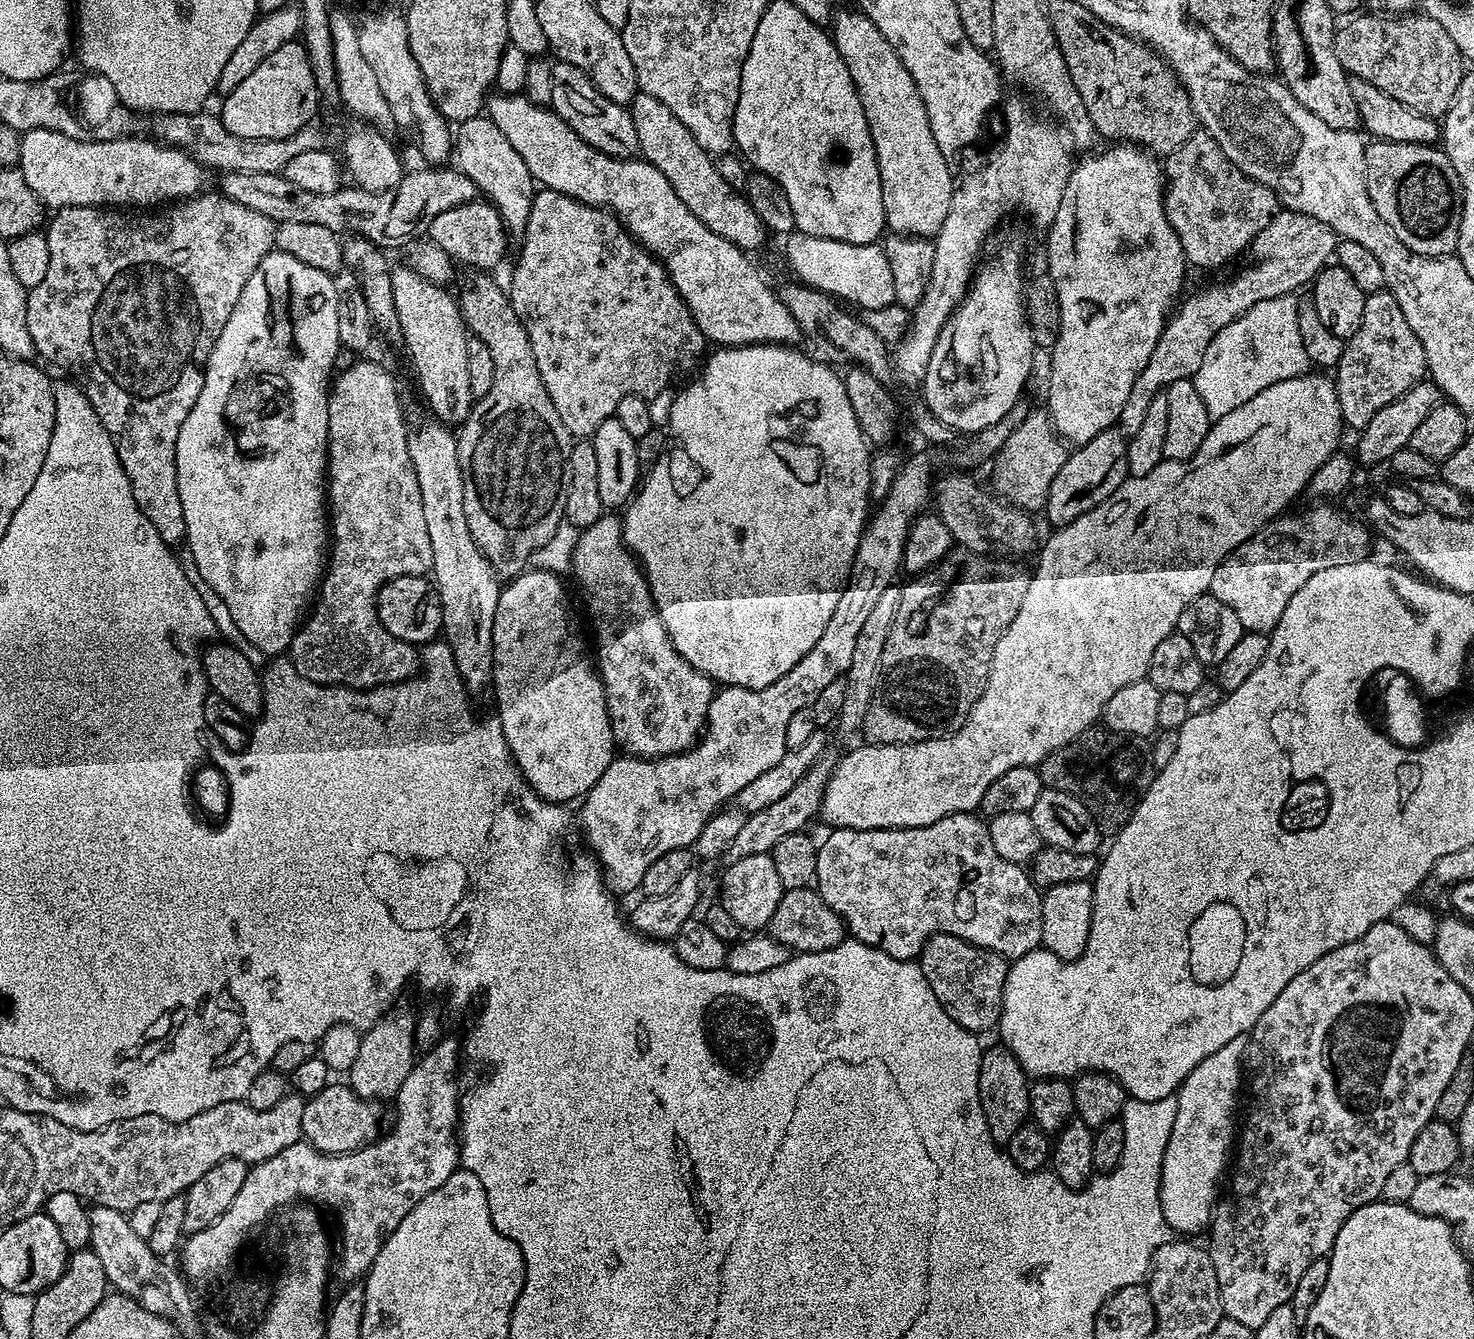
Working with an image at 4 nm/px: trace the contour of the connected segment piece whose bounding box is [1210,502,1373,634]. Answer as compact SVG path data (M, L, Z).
M1320 502L1305 512L1296 512L1293 516L1281 514L1268 521L1214 570L1210 594L1238 614L1238 622L1242 622L1245 632L1272 633L1290 598L1294 598L1318 570L1350 566L1350 562L1368 559L1368 549L1373 542L1369 529L1327 506Z

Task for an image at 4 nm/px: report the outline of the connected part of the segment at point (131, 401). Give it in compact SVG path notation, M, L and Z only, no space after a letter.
M210 192L191 197L173 203L171 206L161 207L159 210L144 210L141 216L127 216L127 211L113 210L108 206L99 208L91 208L90 206L70 206L69 208L61 208L55 213L56 216L47 221L46 235L48 237L48 245L50 246L50 267L46 270L46 275L42 278L42 282L38 282L38 286L27 289L28 301L26 302L26 327L30 330L30 338L32 339L35 351L52 364L57 364L60 368L65 368L67 375L71 377L75 383L79 384L81 390L84 391L84 397L90 402L90 406L94 410L94 414L98 414L98 418L102 422L102 426L106 426L106 430L112 435L116 441L116 449L118 456L122 462L122 466L128 475L130 482L130 490L134 494L134 502L138 506L138 510L150 522L150 526L154 526L154 530L158 530L158 538L162 538L162 542L166 542L169 546L176 546L176 543L183 541L186 537L186 514L182 514L182 498L178 498L178 466L176 465L176 447L178 446L178 430L182 430L182 422L186 422L186 414L190 414L190 410L194 410L194 402L198 402L198 394L202 394L202 382L204 381L204 366L208 363L210 354L214 350L214 342L218 342L218 334L222 334L222 326L226 326L226 321L230 319L230 310L234 310L234 306L238 302L238 298L242 298L242 286L246 286L246 282L250 278L250 274L254 274L254 270L258 270L258 262L262 262L262 258L266 258L268 252L273 251L276 242L276 226L274 221L266 218L266 214L258 214L258 210L250 210L250 206L238 206L238 202L234 202L230 198L226 198L222 194L210 194Z

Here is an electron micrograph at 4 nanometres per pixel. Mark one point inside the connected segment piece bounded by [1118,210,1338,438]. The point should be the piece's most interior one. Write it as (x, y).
(1291, 251)

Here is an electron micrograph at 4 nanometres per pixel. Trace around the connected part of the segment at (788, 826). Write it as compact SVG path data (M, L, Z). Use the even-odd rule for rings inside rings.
M821 758L784 798L764 810L758 810L749 815L745 819L742 830L738 830L738 838L734 838L730 847L727 848L727 859L733 861L750 858L750 854L769 854L774 846L778 846L778 842L782 842L782 838L786 838L786 834L805 831L809 827L807 824L812 819L814 821L817 819L833 767L832 760Z

